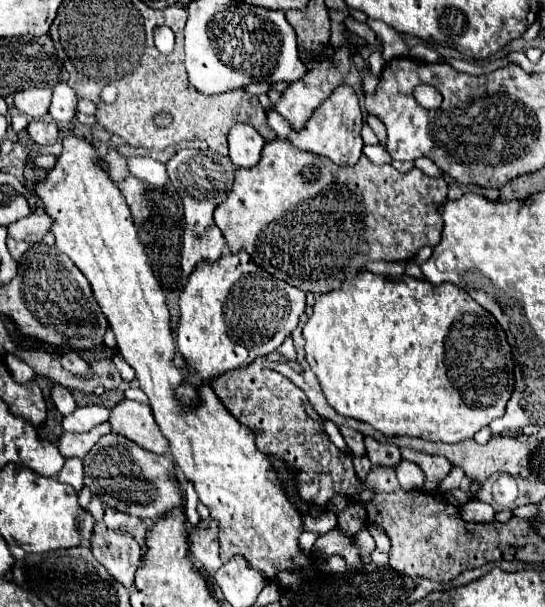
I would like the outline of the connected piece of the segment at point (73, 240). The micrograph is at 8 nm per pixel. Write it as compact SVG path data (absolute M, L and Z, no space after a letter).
M69 134L63 138L63 152L57 160L57 166L49 172L49 176L43 182L37 182L35 192L45 212L51 214L51 218L55 220L55 246L59 252L67 254L89 280L93 296L115 332L117 348L121 350L125 362L135 370L135 378L139 380L141 390L149 396L149 406L163 436L169 440L169 452L173 454L173 460L177 462L183 476L195 484L199 500L209 508L211 516L219 520L221 560L227 562L233 554L243 554L247 562L251 562L253 568L261 570L267 578L277 580L277 584L287 586L291 590L299 590L303 578L311 578L317 574L313 568L313 558L309 558L297 548L297 538L303 532L301 516L297 508L287 500L269 458L255 448L255 434L231 416L231 412L219 402L217 394L209 384L197 386L197 404L183 406L183 402L179 400L177 388L185 382L189 372L173 364L177 346L173 330L169 326L171 316L165 304L165 294L153 274L147 248L139 240L137 226L133 222L125 196L109 178L109 172L99 164L99 158L101 156L97 148L87 138Z

